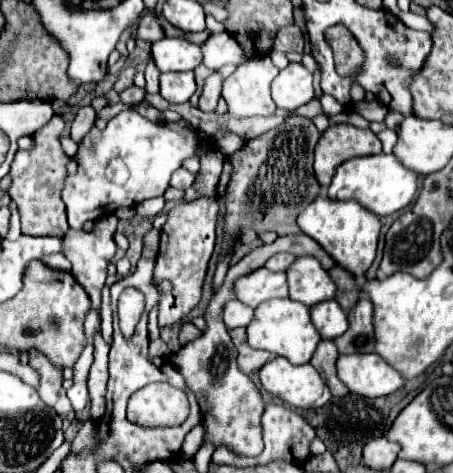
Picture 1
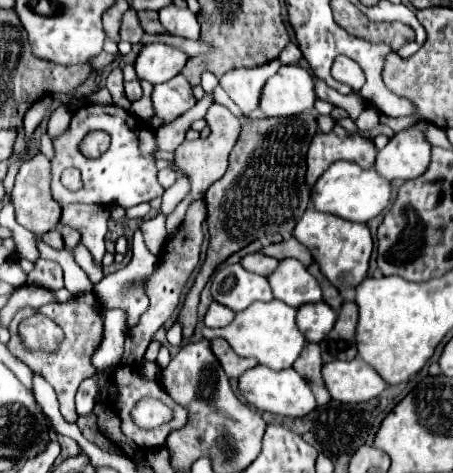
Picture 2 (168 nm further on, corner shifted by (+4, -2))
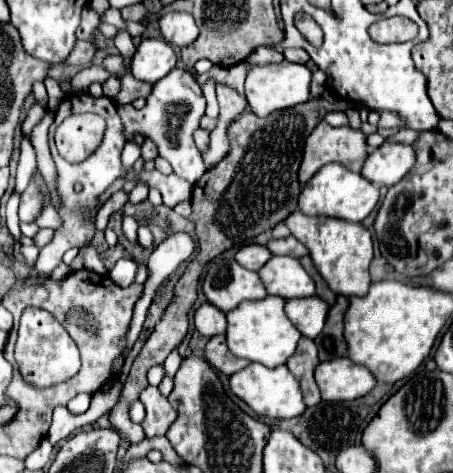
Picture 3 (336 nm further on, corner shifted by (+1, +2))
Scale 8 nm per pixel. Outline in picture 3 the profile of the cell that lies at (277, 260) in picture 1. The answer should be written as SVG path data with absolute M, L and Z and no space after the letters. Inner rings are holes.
M249 244L249 246L243 246L237 254L235 254L235 260L243 266L243 268L249 268L253 272L257 272L267 260L271 258L271 252L261 246L261 244Z

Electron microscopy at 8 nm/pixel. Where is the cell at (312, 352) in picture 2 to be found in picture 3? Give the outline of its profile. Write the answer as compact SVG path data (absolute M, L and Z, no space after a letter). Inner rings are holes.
M303 336L301 342L297 344L295 354L289 358L287 366L289 366L289 372L299 380L299 386L301 386L307 406L317 406L321 402L321 394L319 394L319 388L313 378L313 370L317 364L319 364L317 346L313 340Z

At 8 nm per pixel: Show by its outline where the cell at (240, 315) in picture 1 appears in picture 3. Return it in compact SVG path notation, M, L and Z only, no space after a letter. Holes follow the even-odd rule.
M205 302L195 312L195 328L199 330L199 334L203 334L207 338L225 334L225 328L227 328L225 314L221 310L217 310L215 306L211 306L209 302Z

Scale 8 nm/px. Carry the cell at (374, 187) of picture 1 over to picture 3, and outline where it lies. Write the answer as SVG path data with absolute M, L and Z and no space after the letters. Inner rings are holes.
M341 164L323 166L307 184L301 186L301 198L297 200L299 210L305 216L333 216L349 222L361 222L379 202L379 186L365 180L361 174L347 170Z

